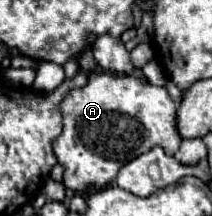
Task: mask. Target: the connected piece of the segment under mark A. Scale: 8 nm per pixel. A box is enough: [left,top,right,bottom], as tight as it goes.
[53,72,181,192]

